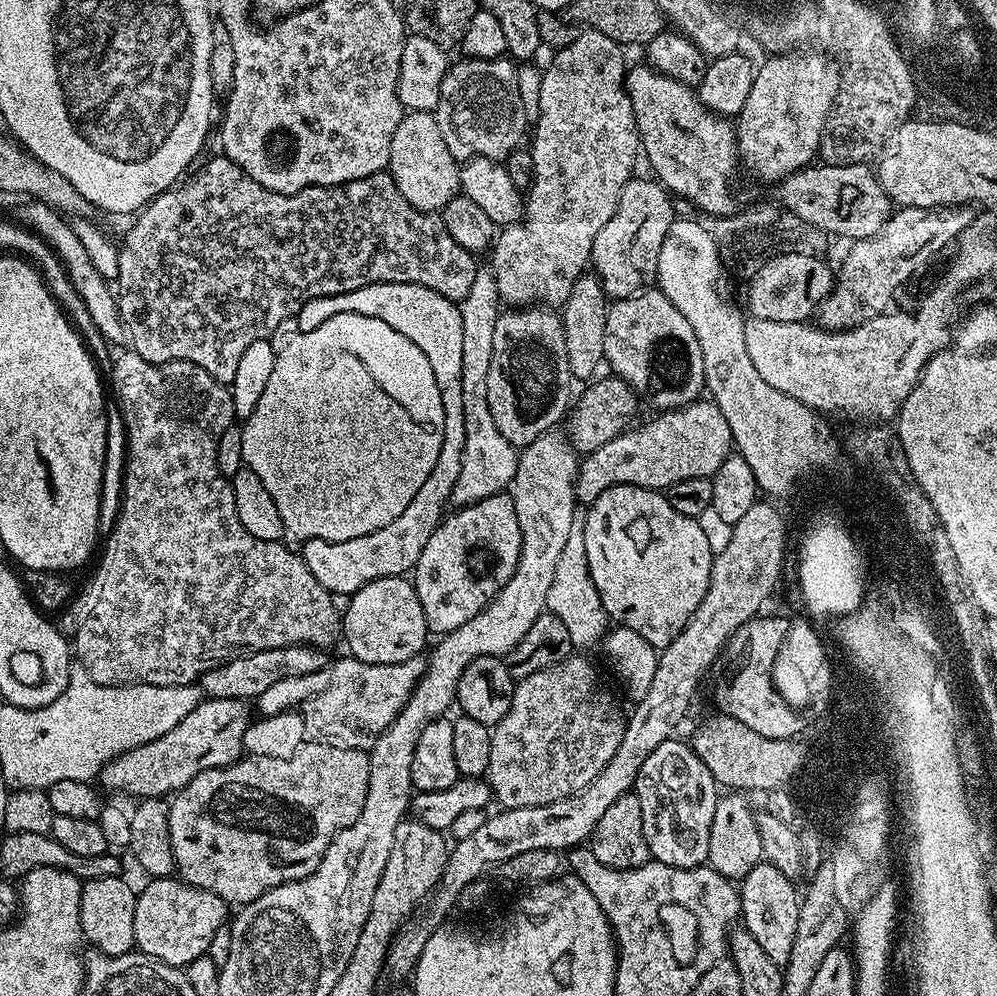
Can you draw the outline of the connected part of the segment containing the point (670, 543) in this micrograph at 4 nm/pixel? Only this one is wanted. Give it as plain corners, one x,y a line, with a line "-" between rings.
619,484
598,494
587,512
588,516
583,517
586,560
609,621
634,630
634,634
642,634
652,648
661,650
670,646
690,622
710,584
714,553
698,520
674,510
667,495
633,484

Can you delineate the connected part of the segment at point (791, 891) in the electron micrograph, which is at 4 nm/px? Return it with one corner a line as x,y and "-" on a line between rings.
761,862
739,881
740,911
742,924
754,942
766,950
770,962
783,966
790,958
790,950
794,947
794,933
798,931
798,910
801,897
797,885
782,870
778,870
775,862

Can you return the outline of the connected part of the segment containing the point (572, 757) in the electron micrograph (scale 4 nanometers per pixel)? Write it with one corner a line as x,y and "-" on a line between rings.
587,655
567,656
562,662
546,670
538,670
538,674
530,674
530,678
519,681
510,702
510,710
506,710
504,717
492,728
490,766
486,779
492,787
495,803
501,809
546,806
568,795
578,794
590,786
614,758
622,742
626,716
624,712
620,713
599,670
584,656

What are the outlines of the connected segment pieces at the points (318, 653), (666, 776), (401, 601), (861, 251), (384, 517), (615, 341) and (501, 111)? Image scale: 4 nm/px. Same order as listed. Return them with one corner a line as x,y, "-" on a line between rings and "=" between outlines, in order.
291,644
281,648
271,648
261,652
249,652
247,656
235,656
226,660
217,668
205,672
198,681
198,687
210,700
242,700
255,701
270,686
282,682
286,678
302,678
302,674
314,674
322,670
330,662
329,653
323,648
314,648
311,644
=
678,739
662,742
642,763
634,795
642,802
642,834
646,834
649,857
657,864
698,868
708,858
710,822
714,822
718,785
698,754
=
387,576
386,578
378,578
377,580
371,580
370,583
364,584
357,592
352,593
348,597
348,608
342,613
342,640
348,643
348,648
355,659
362,662
370,662
371,664
397,664
398,662
406,662
410,658
421,655
425,650
424,643
430,639
430,633
428,630
428,623
426,622
426,614
422,610
422,602
418,602
418,594
416,593
416,585
411,579
404,576
=
949,204
939,208
901,207
893,211
878,234
855,241
840,268
838,264
832,293
818,309
819,327
829,330
853,328
887,313
893,307
896,291
907,280
914,279
948,243
959,241
961,233
973,227
976,212
970,204
=
339,312
334,314
334,318
326,318
326,322
314,326
314,330
297,331
295,335
284,345
279,345
266,390
262,390
258,406
254,406
254,410
243,421
244,429
240,432
242,464
261,479
262,486
274,500
278,517
288,536
297,536
300,542
328,540
332,544
346,542
350,538
362,538
374,530
382,530
382,526
390,526
390,522
394,522
394,518
398,518
398,514
402,514
402,510
414,502
414,494
418,494
422,482
430,478
430,470
434,470
434,462
438,462
444,433
444,411
438,378
434,378
430,358
426,358
426,354
422,354
422,350
418,350
418,346
414,346
406,334
398,334
394,326
386,326
382,318
366,318
366,314
357,312
=
645,290
625,300
612,300
606,314
606,334
604,335
604,358
615,375
623,378
637,397
649,400
656,410
685,408
688,404
701,399
705,391
704,367
702,366
702,346
698,346
698,338
694,334
694,326
686,322
682,310
666,298
659,290
=
460,58
457,64
455,61
449,67
442,78
435,116
443,141
456,161
465,162
481,156
504,162
512,151
521,147
520,139
524,131
526,136
530,123
518,90
517,69
517,65
508,58

